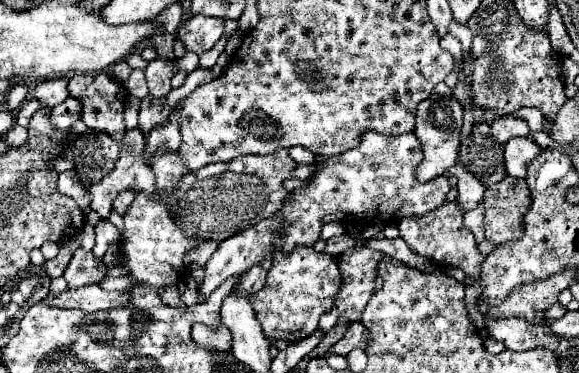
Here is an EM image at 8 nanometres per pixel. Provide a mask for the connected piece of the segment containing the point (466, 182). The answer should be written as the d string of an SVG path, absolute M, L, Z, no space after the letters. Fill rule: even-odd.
M455 165L453 169L449 169L451 175L457 177L457 203L463 211L475 209L477 203L483 199L485 187L469 173L463 169L463 165Z

